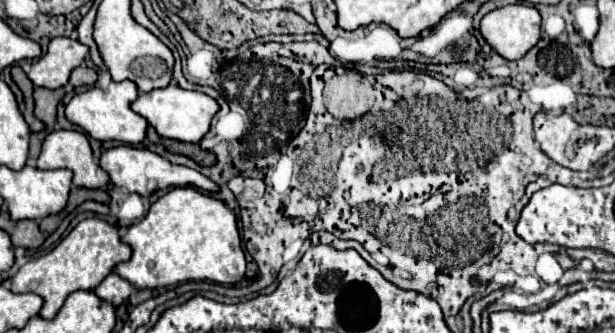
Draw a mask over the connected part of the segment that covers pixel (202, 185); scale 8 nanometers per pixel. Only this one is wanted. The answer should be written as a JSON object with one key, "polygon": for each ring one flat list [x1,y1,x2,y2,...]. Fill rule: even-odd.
{"polygon":[[120,145,120,147,112,147,108,151,102,153,100,157,100,167,110,175,110,181,116,185,116,187,126,187,128,191,134,191,142,197,148,197,152,195,156,189,166,189,166,187,184,187,184,185,194,185,196,179,198,179,198,189,204,189,204,191,218,191,218,187,208,179,204,177,202,173,198,173,196,177,196,171,188,169,188,167,180,167,180,165,172,165,168,159,148,151,148,149,136,149,136,147,128,147,128,145]]}

